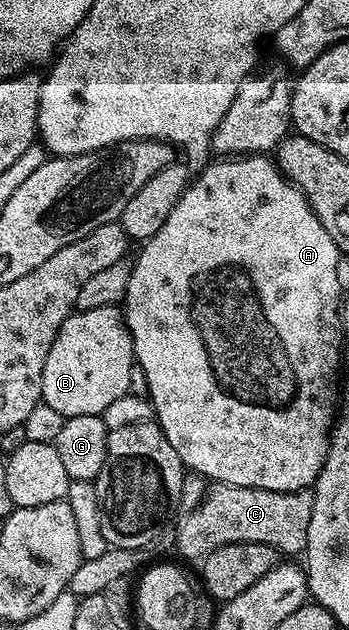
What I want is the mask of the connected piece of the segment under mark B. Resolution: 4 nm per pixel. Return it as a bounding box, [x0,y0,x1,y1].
[41,305,135,418]

